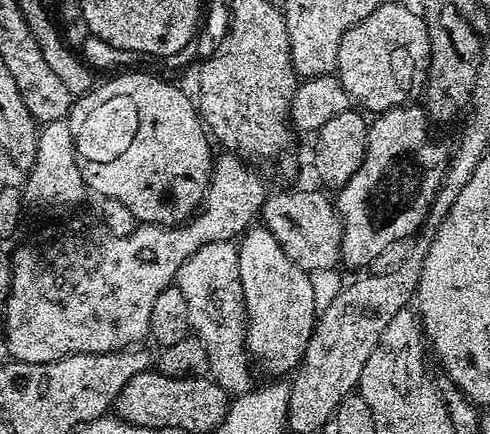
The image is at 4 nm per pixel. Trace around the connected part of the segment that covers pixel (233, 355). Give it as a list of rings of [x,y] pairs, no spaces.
[[[229,241],[201,246],[181,263],[174,284],[189,303],[189,323],[207,352],[210,376],[228,395],[248,392],[252,388],[252,362],[247,352],[247,305],[243,301],[238,248]]]

